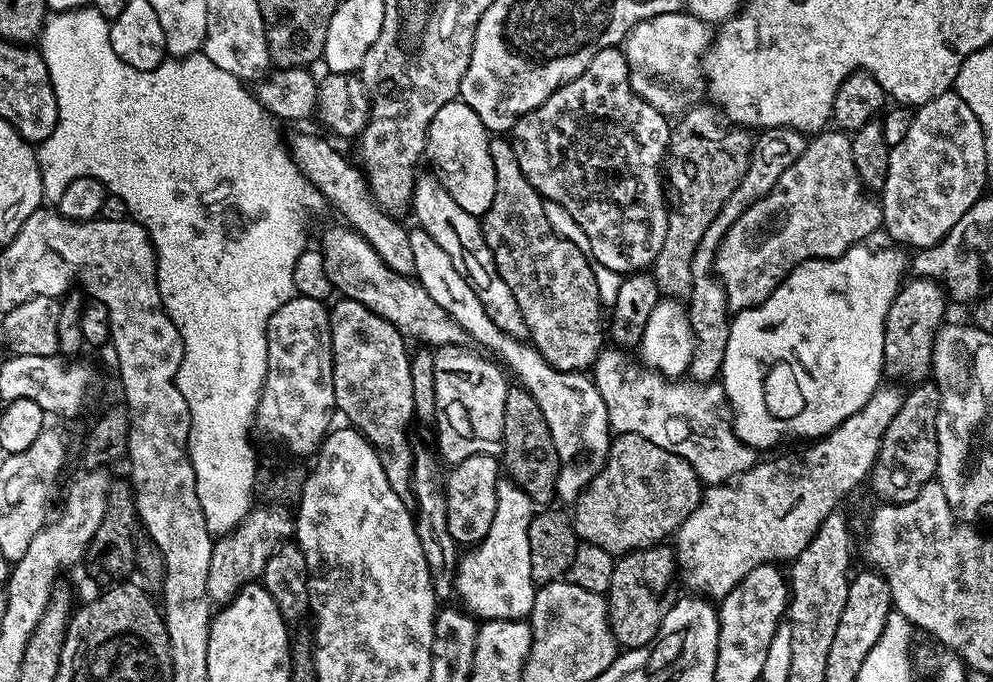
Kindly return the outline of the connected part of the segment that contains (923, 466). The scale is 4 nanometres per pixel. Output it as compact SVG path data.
M933 381L913 385L905 393L898 414L894 416L881 440L877 460L868 478L881 501L894 504L913 501L921 493L922 487L935 479L938 448L934 417L939 406L940 392Z

